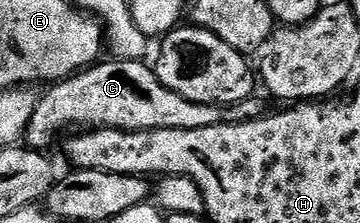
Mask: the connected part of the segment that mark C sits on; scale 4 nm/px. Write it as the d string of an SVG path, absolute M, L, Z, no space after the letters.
M101 60L73 74L71 78L61 78L59 82L51 83L45 90L48 91L37 97L34 116L30 116L26 135L27 145L41 152L49 149L47 146L59 136L60 130L197 130L219 126L221 123L250 122L261 117L266 110L256 96L223 109L186 100L186 96L170 92L170 88L166 88L162 80L158 80L155 69L147 61Z

